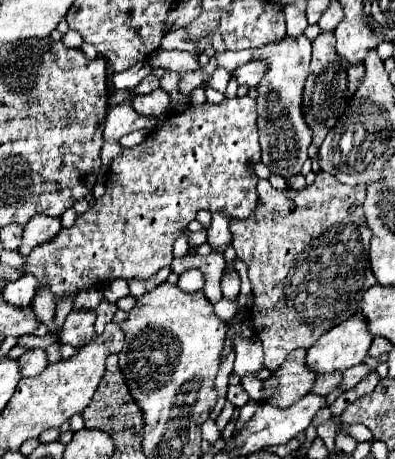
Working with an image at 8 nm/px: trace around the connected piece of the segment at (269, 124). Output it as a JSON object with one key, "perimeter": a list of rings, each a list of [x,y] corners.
{"perimeter":[[[305,35],[299,37],[283,37],[267,47],[245,49],[237,52],[223,51],[215,53],[217,67],[227,71],[235,71],[239,65],[259,60],[267,63],[267,73],[263,81],[257,85],[257,127],[259,127],[259,143],[263,149],[261,161],[271,169],[271,173],[289,179],[301,171],[301,165],[307,159],[307,149],[311,145],[311,131],[301,113],[301,95],[303,85],[309,73],[311,61],[311,41]]]}

